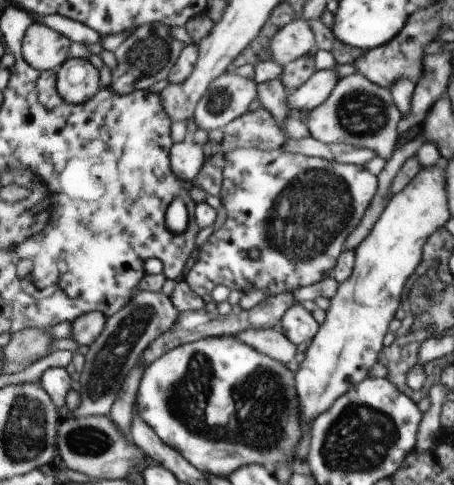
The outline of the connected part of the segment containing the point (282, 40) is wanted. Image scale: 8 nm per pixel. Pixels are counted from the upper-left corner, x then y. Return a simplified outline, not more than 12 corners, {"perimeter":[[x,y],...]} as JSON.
{"perimeter":[[298,18],[270,39],[272,61],[288,65],[314,45],[310,20]]}

